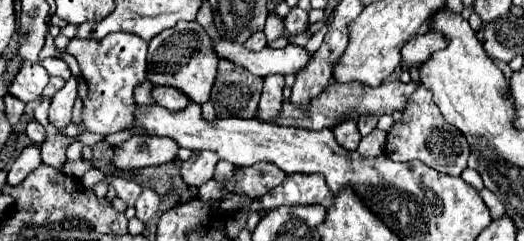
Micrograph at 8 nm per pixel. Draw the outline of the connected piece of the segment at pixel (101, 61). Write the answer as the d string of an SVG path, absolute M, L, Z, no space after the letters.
M113 32L103 40L73 38L67 52L77 58L89 86L89 96L83 106L83 130L107 136L131 128L137 110L133 90L147 80L147 42L135 34Z

